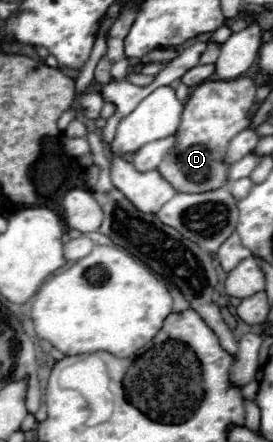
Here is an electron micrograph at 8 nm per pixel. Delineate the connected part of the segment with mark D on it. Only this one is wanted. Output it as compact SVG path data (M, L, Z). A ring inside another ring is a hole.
M240 76L236 80L206 80L198 84L184 102L176 144L158 166L162 178L166 178L166 182L170 182L174 190L182 194L200 194L222 188L228 182L228 164L224 162L226 146L238 132L250 126L250 108L254 104L256 82L248 76Z

